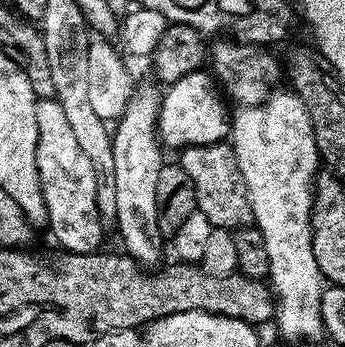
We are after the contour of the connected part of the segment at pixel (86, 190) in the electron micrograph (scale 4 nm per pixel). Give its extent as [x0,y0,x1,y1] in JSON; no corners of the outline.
[36,100,105,253]

